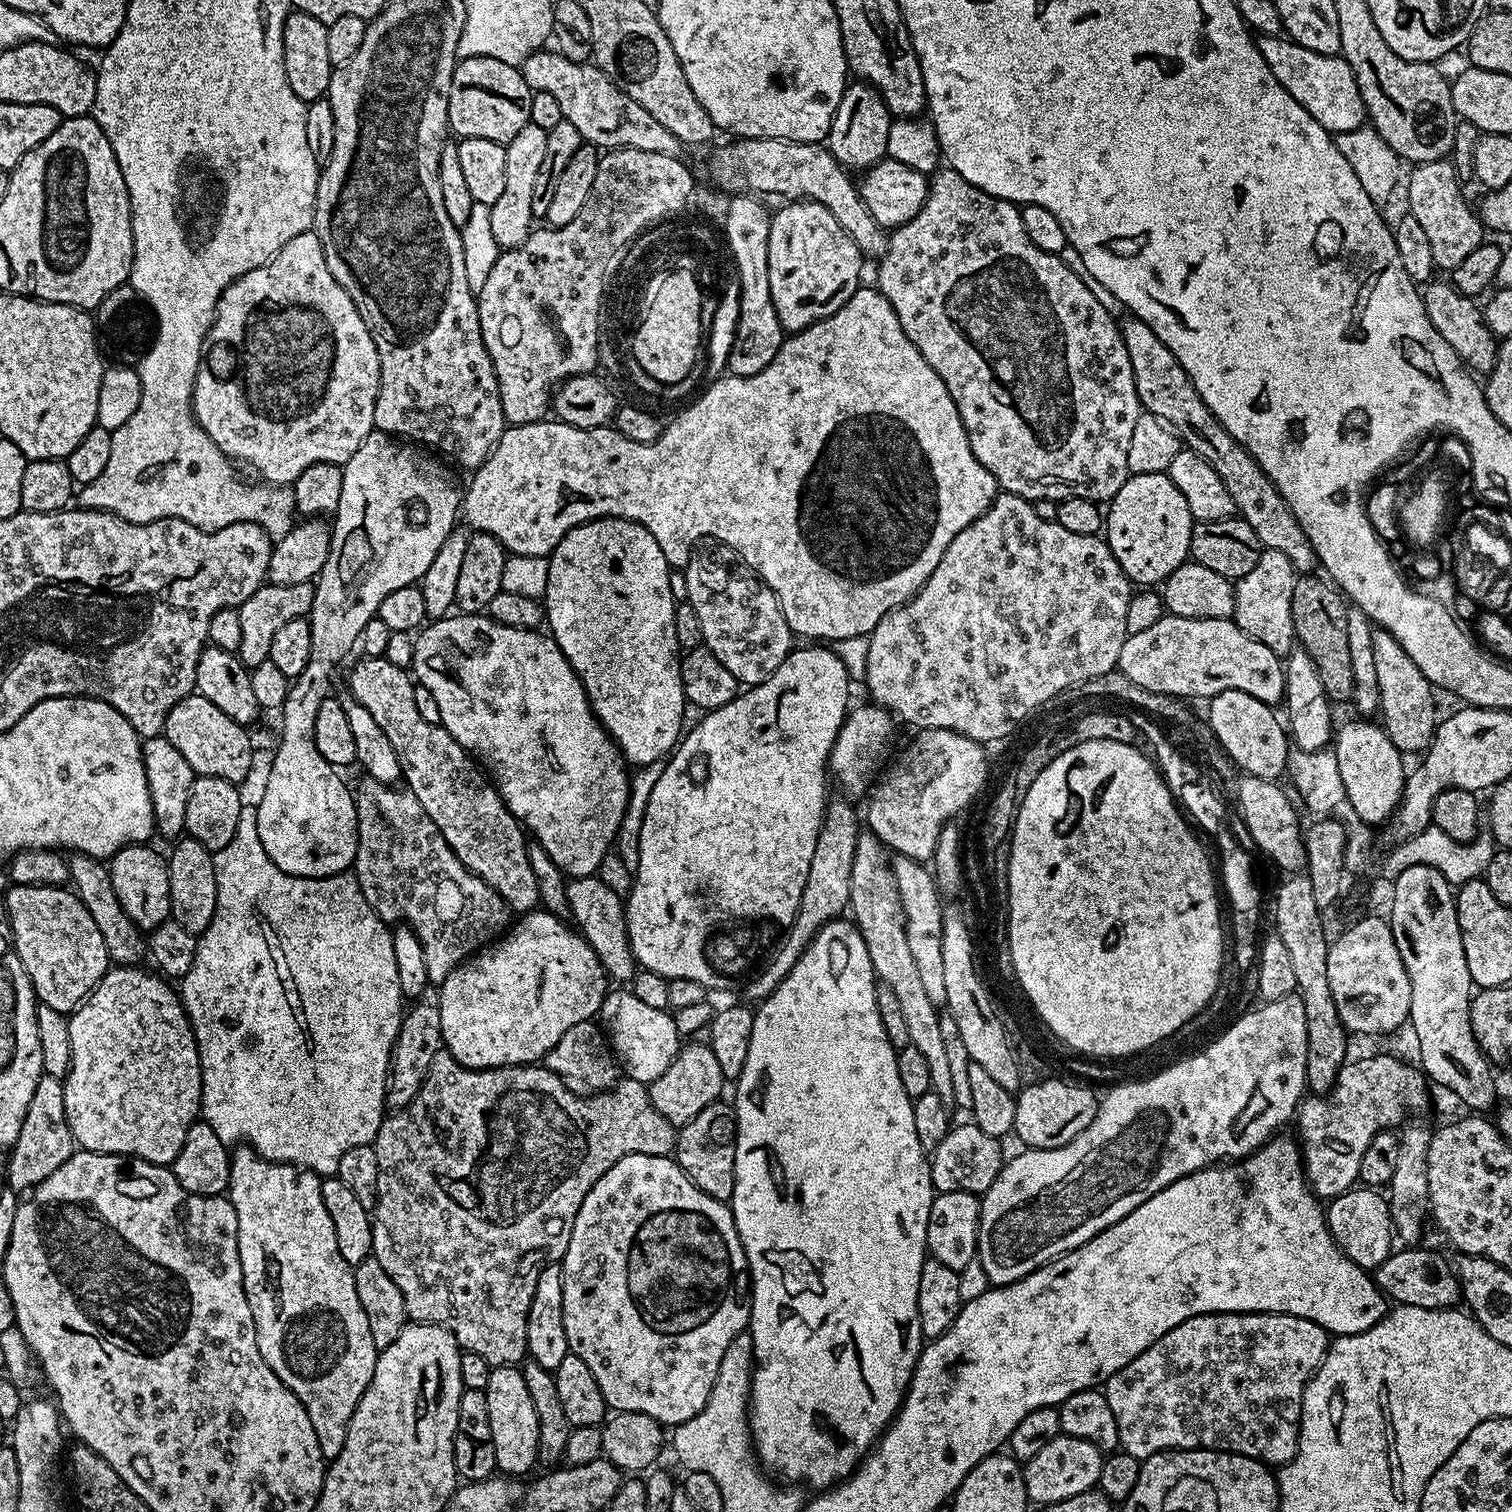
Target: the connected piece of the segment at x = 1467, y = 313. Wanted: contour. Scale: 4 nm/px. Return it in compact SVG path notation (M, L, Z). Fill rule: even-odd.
M1439 278L1423 285L1422 295L1427 317L1430 318L1438 334L1442 335L1450 348L1458 354L1465 367L1482 376L1489 374L1497 360L1499 341L1485 324L1483 311L1477 301L1473 297L1463 296L1447 279L1439 280Z

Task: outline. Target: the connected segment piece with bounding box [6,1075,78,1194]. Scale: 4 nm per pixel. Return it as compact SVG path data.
M41 1076L38 1086L34 1086L34 1098L30 1098L30 1106L26 1106L22 1130L18 1130L18 1138L10 1145L12 1157L8 1160L6 1184L13 1192L24 1194L38 1187L77 1151L78 1145L72 1137L70 1126L64 1121L65 1118L63 1080Z

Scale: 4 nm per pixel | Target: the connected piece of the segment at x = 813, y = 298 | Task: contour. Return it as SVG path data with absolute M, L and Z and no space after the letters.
M797 200L795 204L785 204L784 207L775 209L774 215L771 217L771 222L770 242L768 243L770 298L774 298L774 310L778 310L778 322L783 326L785 333L795 334L801 332L803 328L810 327L811 324L818 322L822 318L833 316L856 293L856 289L861 287L862 284L862 280L860 280L860 263L862 263L862 257L858 246L854 246L854 242L846 234L846 230L842 230L842 226L838 226L838 218L834 218L834 214L830 214L830 210L826 210L826 206L822 206L813 200Z

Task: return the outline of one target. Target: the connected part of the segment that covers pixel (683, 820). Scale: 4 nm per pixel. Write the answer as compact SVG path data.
M793 647L782 662L782 666L778 666L778 670L774 670L770 678L741 691L733 700L726 702L726 706L713 708L707 714L701 715L704 717L693 728L691 725L683 733L682 739L667 757L662 778L658 778L658 786L654 786L654 790L650 793L650 802L644 811L638 866L634 870L632 889L628 891L626 897L628 937L637 965L643 971L662 974L668 981L690 978L692 982L698 982L709 990L736 988L740 984L740 976L747 977L757 967L756 959L764 955L767 957L774 942L779 941L792 927L796 911L802 902L802 890L810 874L810 858L818 842L826 801L829 799L828 755L832 753L840 727L844 725L844 717L850 711L850 703L848 704L850 681L846 666L842 666L838 654L831 647L808 647L812 648Z

